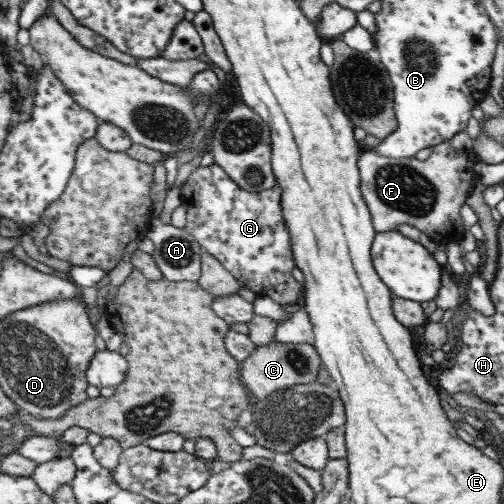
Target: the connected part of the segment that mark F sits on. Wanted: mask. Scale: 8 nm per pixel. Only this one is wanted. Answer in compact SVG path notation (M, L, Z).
M448 141L436 144L424 161L415 158L394 159L378 155L370 149L361 153L357 160L357 170L361 176L361 196L365 201L370 214L370 221L375 233L395 231L398 224L409 224L427 235L438 245L446 246L449 243L458 243L463 236L464 228L459 214L461 205L465 203L468 188L478 178L473 164L478 158L472 152L463 155L454 152Z

